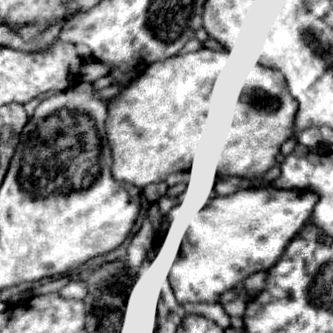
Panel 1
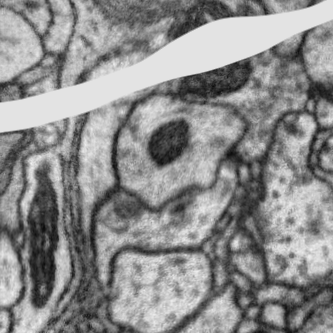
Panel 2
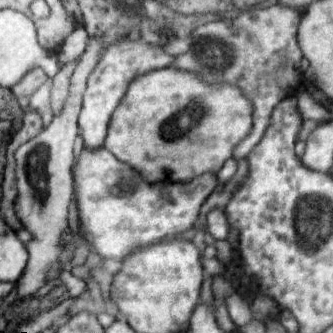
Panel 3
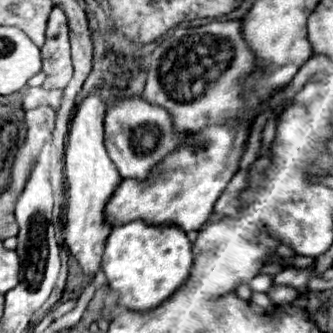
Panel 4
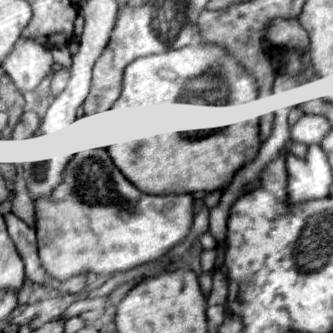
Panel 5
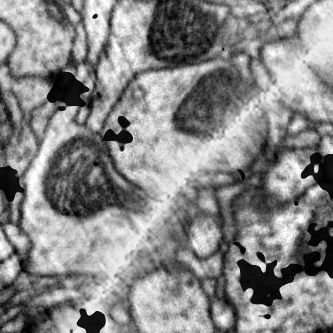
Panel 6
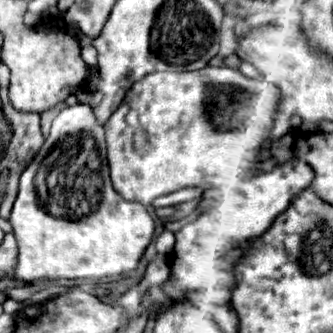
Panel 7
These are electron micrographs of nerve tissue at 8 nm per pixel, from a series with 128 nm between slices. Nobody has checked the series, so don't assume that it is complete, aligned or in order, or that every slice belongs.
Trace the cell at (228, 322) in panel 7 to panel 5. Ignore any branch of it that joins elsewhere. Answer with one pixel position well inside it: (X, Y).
(230, 331)

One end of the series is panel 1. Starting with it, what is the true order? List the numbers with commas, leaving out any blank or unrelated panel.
1, 7, 6, 5, 3, 2, 4

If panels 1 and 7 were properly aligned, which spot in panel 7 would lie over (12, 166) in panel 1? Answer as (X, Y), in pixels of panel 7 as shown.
(27, 182)

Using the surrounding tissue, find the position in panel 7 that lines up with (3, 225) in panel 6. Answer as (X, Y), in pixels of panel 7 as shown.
(0, 223)

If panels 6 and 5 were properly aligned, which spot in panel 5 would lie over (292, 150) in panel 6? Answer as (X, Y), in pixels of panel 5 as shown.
(291, 168)

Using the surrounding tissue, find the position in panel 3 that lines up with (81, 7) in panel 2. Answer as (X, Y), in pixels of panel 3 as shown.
(83, 14)

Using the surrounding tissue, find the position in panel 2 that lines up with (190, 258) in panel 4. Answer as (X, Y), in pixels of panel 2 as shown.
(207, 268)

